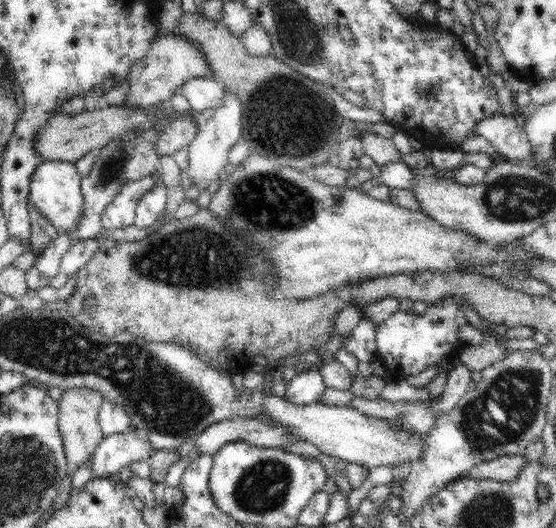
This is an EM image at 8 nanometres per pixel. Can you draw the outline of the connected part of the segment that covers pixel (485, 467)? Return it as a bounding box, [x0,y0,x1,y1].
[467,454,527,482]

